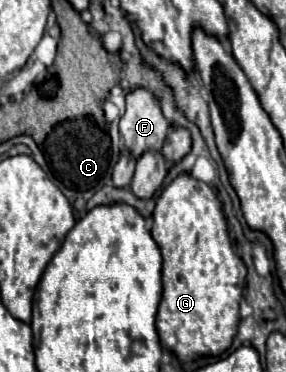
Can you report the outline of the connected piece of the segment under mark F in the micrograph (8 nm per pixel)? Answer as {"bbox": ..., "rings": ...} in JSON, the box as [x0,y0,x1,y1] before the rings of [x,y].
{"bbox":[119,86,171,158],"rings":[[[139,86],[125,96],[125,102],[127,110],[119,122],[125,148],[133,158],[139,158],[145,150],[159,150],[171,128],[161,112],[159,98],[151,90]]]}

